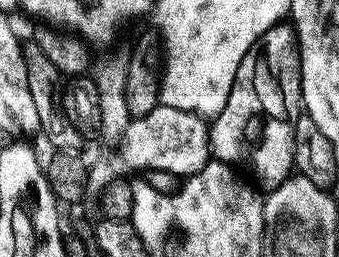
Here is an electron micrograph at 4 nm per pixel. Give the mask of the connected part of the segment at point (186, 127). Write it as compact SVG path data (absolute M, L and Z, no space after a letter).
M159 105L147 117L130 119L123 136L123 155L131 167L167 170L180 177L194 175L211 159L211 144L206 120L195 111Z

